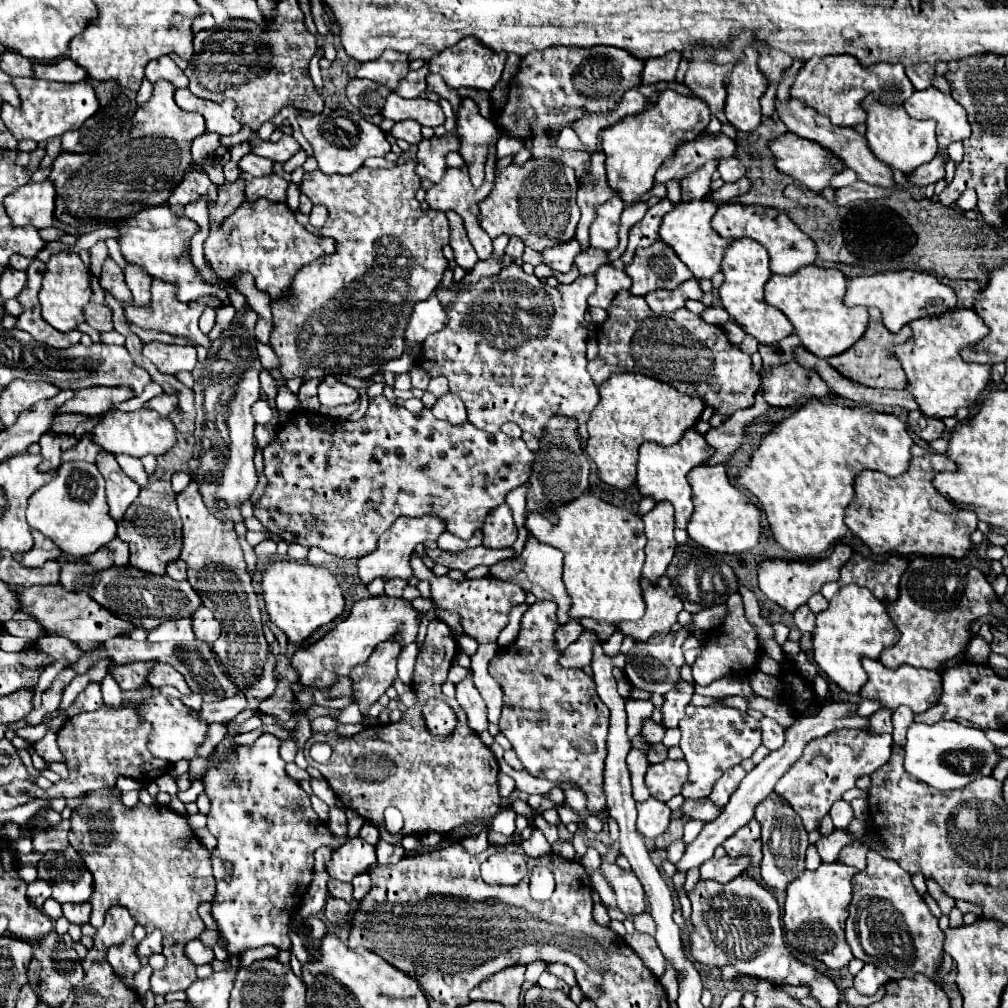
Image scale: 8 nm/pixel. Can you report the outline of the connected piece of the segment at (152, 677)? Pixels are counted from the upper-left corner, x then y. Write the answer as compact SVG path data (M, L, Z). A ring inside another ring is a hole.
M157 664L157 668L153 668L153 672L149 674L149 684L155 686L155 688L175 686L183 696L191 696L193 694L189 690L189 686L185 684L185 678L169 664Z

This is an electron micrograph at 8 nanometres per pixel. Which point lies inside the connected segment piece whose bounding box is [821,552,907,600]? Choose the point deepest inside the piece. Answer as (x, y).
(881, 578)

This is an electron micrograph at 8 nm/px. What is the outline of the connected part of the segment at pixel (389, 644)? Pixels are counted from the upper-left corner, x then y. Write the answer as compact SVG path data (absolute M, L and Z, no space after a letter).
M391 638L379 644L367 658L367 662L357 666L349 676L353 680L353 698L359 704L361 714L365 714L369 706L377 702L389 686L393 686L393 680L397 678L397 658L401 650L403 646Z

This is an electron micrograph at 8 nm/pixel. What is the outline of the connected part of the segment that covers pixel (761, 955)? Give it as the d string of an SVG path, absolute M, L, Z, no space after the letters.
M743 874L727 884L697 882L695 890L689 892L689 900L693 904L693 934L689 936L691 956L701 958L701 964L715 968L731 964L751 978L791 986L809 986L809 996L813 996L821 1006L837 1006L839 990L831 982L831 978L819 974L807 964L801 964L787 950L787 944L783 940L779 904L775 896L757 880Z

